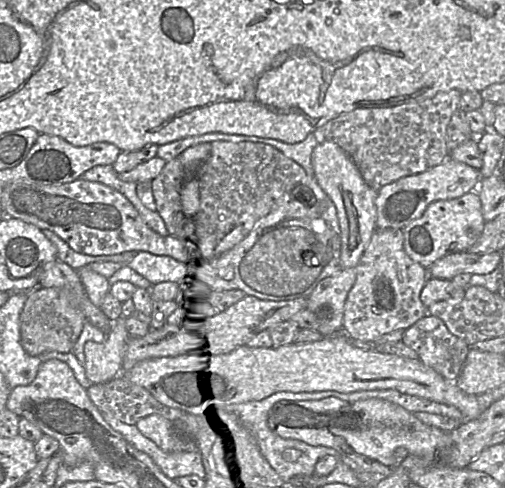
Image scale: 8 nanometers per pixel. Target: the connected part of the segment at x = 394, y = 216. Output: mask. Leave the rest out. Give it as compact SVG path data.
M447 158L442 163L421 173L405 176L382 186L377 190L375 198L377 229L403 229L419 218L430 203L436 200L453 199L476 190L481 179L479 169Z

